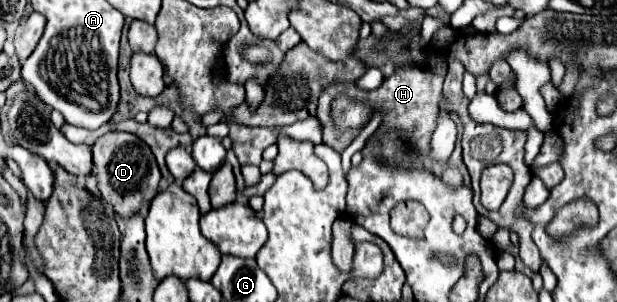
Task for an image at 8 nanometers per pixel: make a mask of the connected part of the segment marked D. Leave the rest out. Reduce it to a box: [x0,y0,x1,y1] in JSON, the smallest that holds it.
[92,132,160,218]

